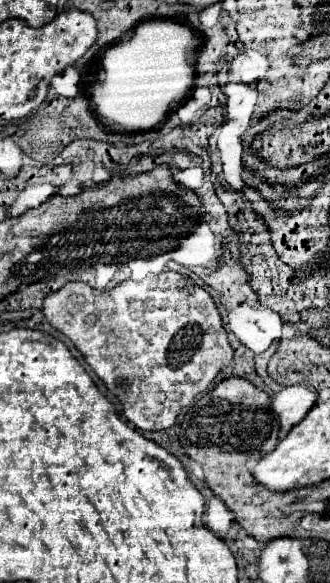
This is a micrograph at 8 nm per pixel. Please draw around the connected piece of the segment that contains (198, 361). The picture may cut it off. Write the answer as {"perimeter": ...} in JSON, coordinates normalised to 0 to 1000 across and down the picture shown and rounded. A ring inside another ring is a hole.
{"perimeter":[[[485,467],[473,473],[448,473],[436,477],[430,484],[406,484],[406,480],[382,480],[370,487],[358,487],[352,494],[339,497],[285,497],[273,494],[267,487],[255,484],[206,484],[194,494],[182,494],[176,501],[152,504],[139,515],[133,515],[133,542],[139,549],[176,566],[188,569],[194,576],[206,576],[218,583],[218,590],[255,607],[261,621],[279,628],[279,635],[291,638],[291,645],[321,659],[321,666],[364,686],[370,693],[370,707],[376,714],[424,738],[461,738],[461,741],[479,741],[479,738],[497,738],[497,734],[515,734],[527,724],[533,724],[533,714],[545,710],[552,700],[564,700],[582,683],[594,683],[606,672],[618,672],[642,655],[648,648],[661,645],[661,638],[691,628],[703,621],[703,597],[697,597],[697,587],[691,587],[691,573],[673,559],[673,545],[667,545],[667,535],[642,515],[642,508],[606,494],[588,480],[539,470],[539,467]]]}

